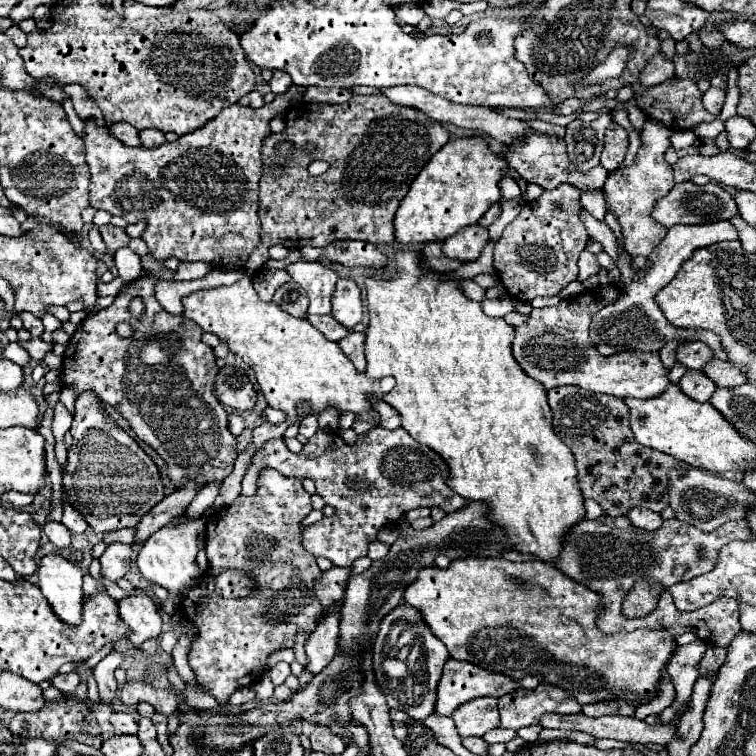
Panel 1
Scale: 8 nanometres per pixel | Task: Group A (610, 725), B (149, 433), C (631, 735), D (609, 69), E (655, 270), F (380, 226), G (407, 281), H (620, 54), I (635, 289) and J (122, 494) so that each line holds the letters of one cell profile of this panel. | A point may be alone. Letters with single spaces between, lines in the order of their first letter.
A C
B
D H
E I
F
G
J

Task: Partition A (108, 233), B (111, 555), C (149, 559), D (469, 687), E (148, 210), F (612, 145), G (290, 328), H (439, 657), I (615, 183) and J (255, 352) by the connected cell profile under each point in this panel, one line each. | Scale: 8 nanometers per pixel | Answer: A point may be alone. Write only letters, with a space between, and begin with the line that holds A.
A
B
C
D
E
F
G J
H
I

